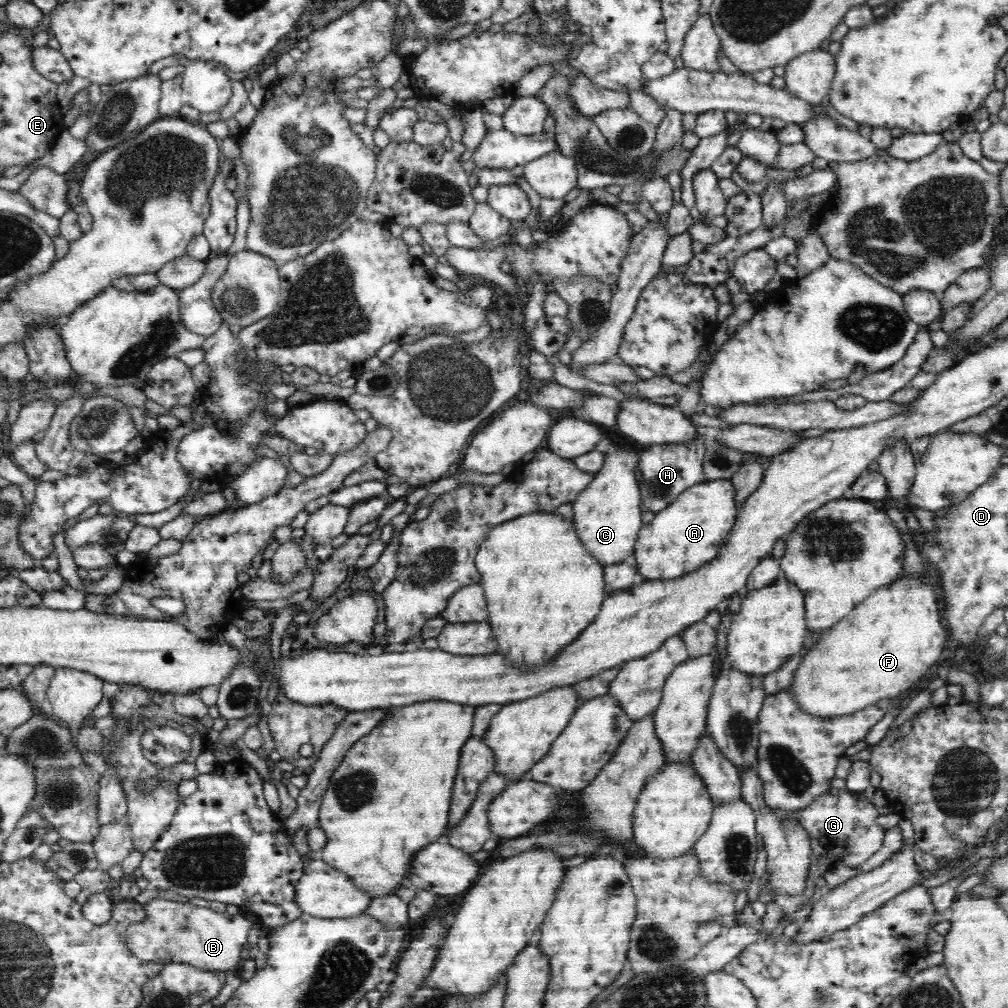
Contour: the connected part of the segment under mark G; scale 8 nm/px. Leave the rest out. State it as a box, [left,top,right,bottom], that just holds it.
[797,787,885,869]

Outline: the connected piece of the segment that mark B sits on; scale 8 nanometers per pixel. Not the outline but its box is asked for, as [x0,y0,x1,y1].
[127,898,258,974]

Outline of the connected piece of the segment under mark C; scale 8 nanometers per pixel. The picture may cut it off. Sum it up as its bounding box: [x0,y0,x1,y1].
[572,445,643,567]

